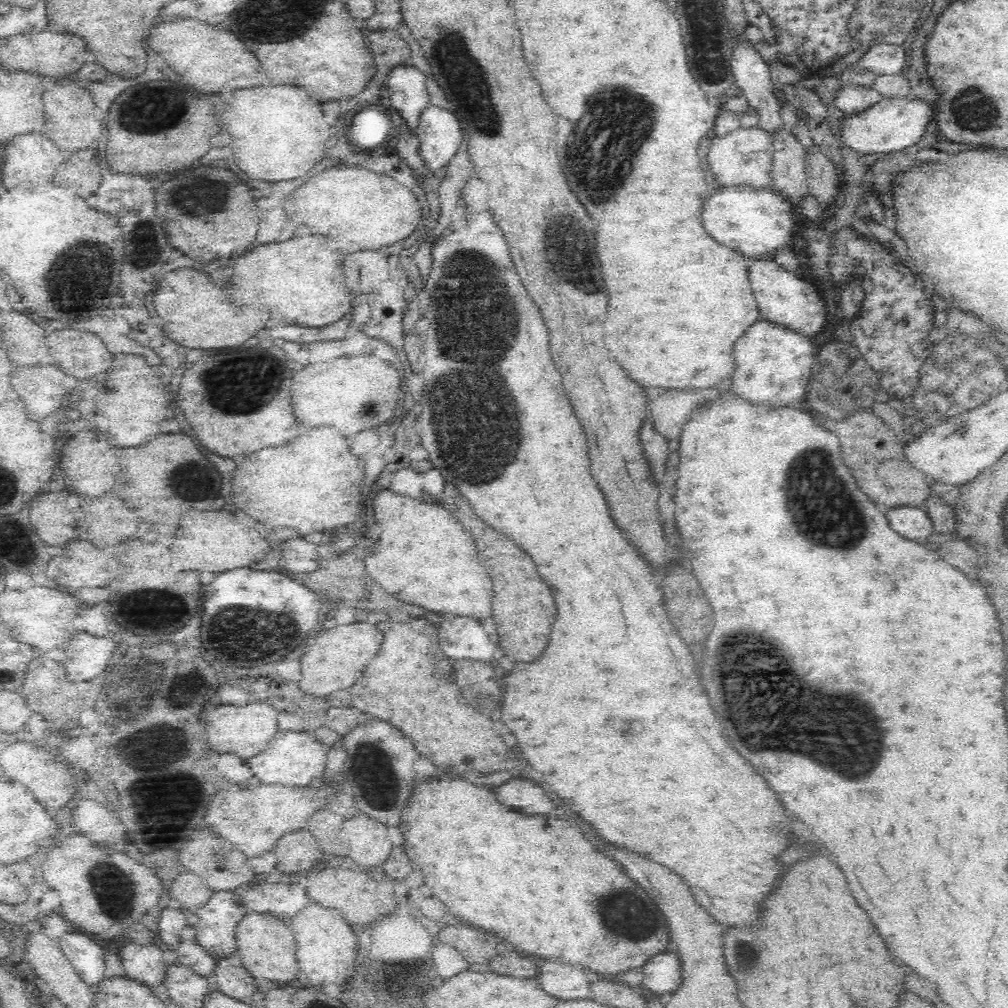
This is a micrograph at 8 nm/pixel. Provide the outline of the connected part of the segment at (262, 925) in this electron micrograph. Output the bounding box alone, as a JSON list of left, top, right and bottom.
[236,912,296,982]

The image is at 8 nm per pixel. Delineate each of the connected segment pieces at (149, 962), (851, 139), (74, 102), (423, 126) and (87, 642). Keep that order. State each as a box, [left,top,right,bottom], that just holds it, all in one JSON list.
[[119,941,167,989],[836,96,934,154],[44,80,102,150],[415,104,464,175],[66,632,114,682]]

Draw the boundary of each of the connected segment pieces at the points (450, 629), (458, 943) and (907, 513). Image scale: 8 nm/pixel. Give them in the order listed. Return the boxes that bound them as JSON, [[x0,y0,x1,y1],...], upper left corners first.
[[438,618,494,662],[438,926,496,964],[886,506,934,540]]

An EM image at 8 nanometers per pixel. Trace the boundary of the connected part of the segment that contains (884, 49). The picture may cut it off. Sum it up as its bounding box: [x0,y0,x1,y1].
[857,44,906,75]

